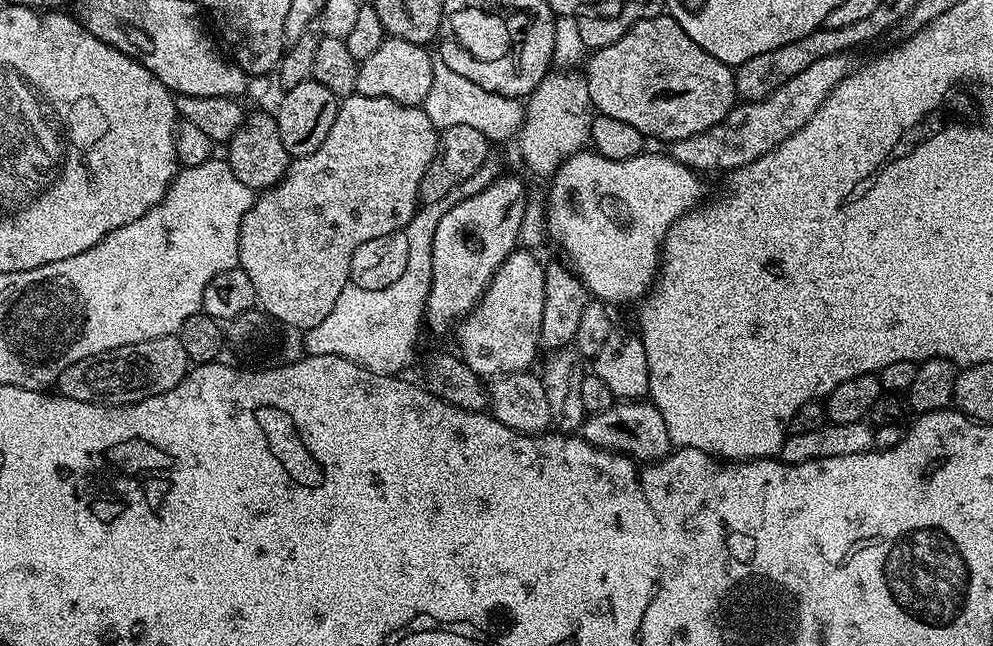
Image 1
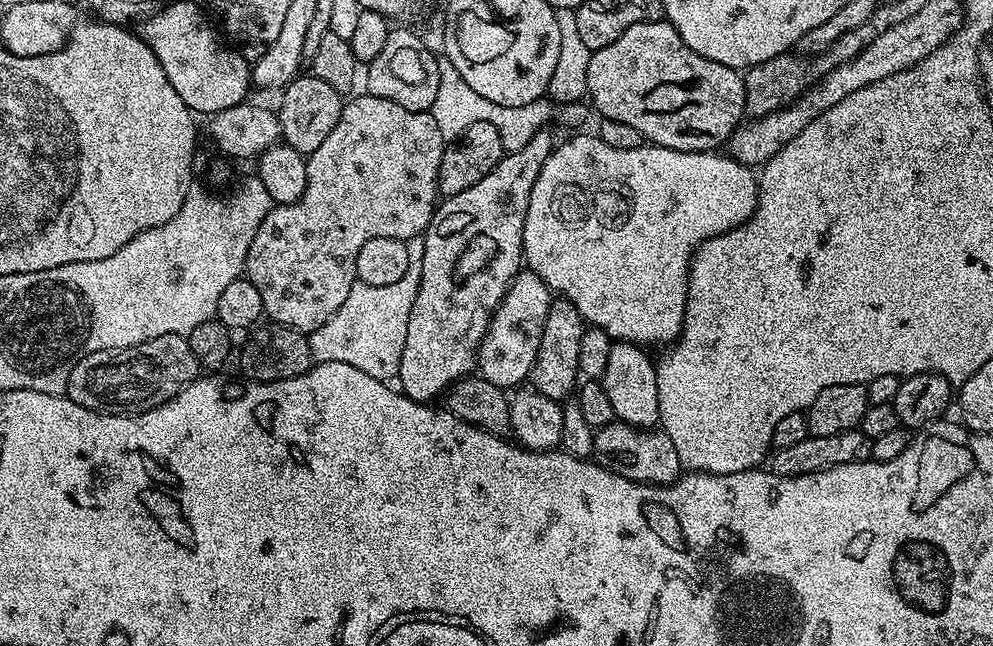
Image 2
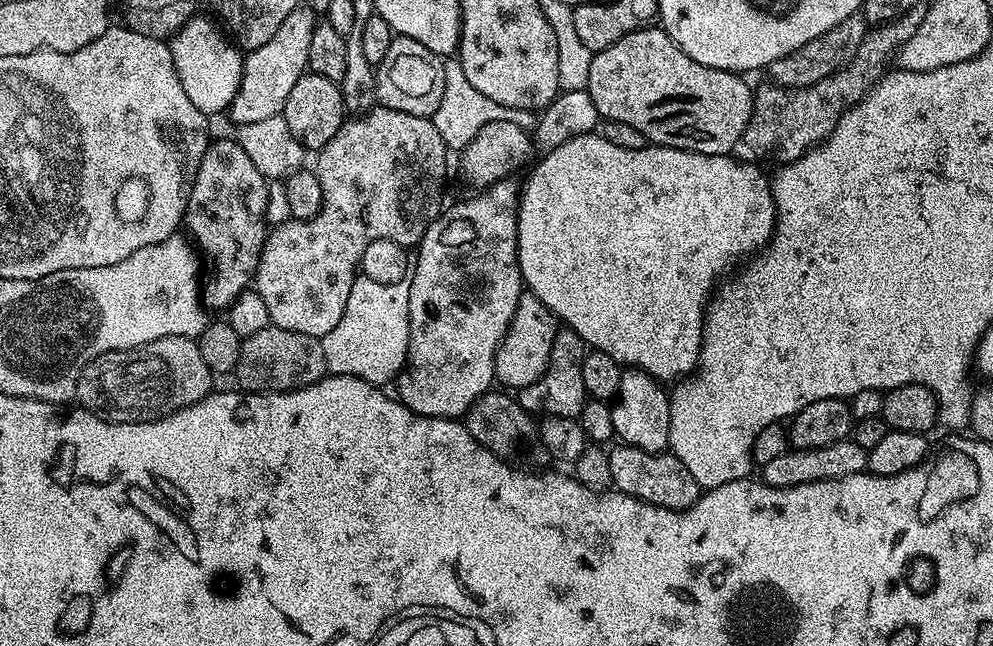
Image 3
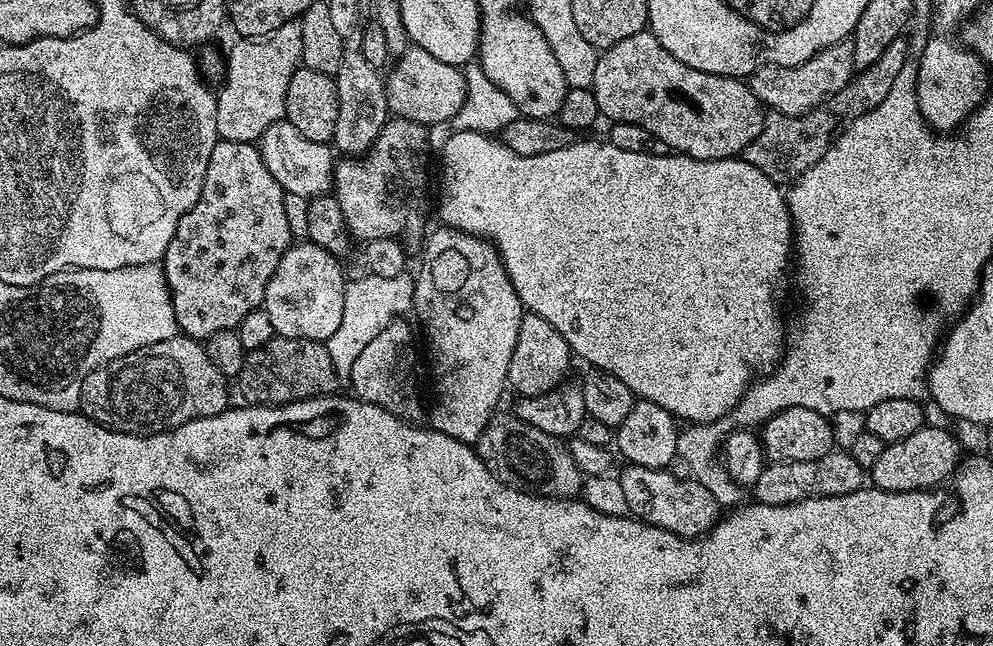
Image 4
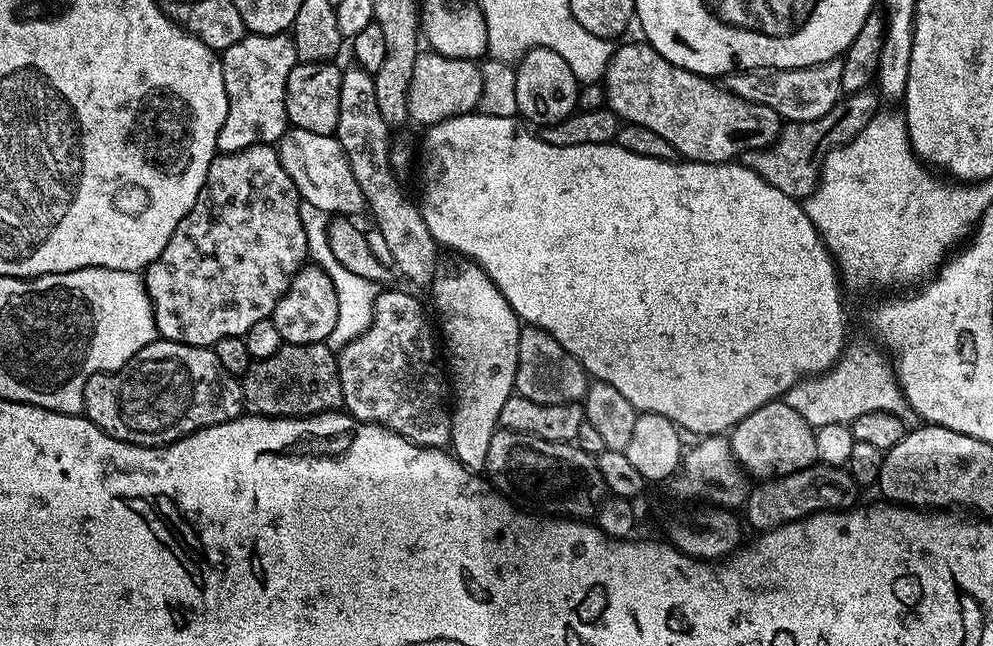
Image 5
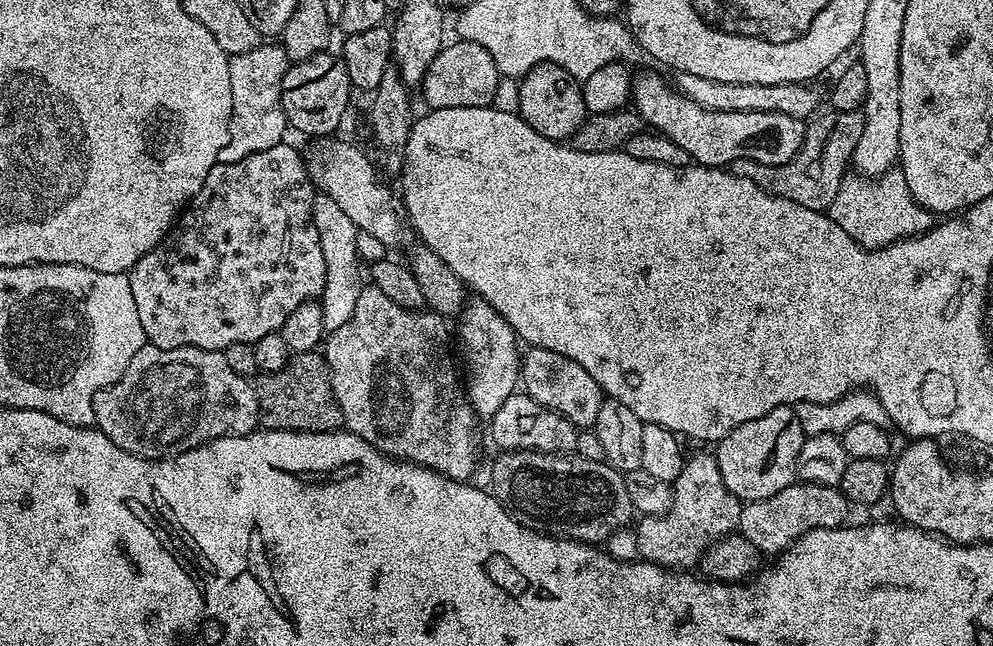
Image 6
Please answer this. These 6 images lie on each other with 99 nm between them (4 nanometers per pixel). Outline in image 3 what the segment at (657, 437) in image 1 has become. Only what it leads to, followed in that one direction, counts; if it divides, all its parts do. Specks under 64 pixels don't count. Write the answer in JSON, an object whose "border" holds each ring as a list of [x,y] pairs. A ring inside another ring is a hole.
{"border":[[[623,442],[617,443],[616,449],[608,452],[610,474],[615,491],[625,492],[648,504],[657,504],[659,508],[687,510],[700,499],[702,489],[700,483],[682,466],[677,456],[663,452],[647,452]]]}

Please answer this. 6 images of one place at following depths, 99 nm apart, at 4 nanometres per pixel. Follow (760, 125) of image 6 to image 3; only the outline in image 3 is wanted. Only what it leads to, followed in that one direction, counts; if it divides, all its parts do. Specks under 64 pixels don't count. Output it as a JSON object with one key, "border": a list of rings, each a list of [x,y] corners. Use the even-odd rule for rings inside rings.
{"border":[[[640,26],[628,32],[614,46],[595,53],[590,62],[590,82],[586,91],[594,98],[598,114],[604,120],[626,122],[639,130],[649,145],[662,148],[681,148],[687,152],[726,156],[732,147],[744,139],[744,131],[752,113],[753,89],[743,75],[702,66],[694,62],[664,33],[663,27]]]}

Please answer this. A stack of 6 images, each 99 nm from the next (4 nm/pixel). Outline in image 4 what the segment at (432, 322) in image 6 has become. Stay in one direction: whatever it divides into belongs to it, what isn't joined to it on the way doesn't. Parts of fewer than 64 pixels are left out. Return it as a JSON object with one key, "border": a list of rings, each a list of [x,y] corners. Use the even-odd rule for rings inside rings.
{"border":[[[397,318],[389,322],[386,330],[362,350],[358,362],[354,362],[350,373],[352,379],[351,391],[359,399],[376,404],[390,414],[399,416],[409,422],[419,421],[419,416],[425,415],[426,408],[420,405],[420,396],[416,393],[416,384],[412,381],[412,371],[416,368],[416,352],[412,349],[412,328],[407,319]]]}

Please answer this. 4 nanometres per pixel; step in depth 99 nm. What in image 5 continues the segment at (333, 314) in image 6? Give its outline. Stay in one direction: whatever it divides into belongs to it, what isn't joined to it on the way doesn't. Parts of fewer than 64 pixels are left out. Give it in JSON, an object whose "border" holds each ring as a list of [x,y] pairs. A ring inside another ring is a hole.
{"border":[[[301,203],[298,218],[302,218],[302,230],[306,230],[308,260],[315,267],[323,268],[330,282],[334,282],[334,294],[338,294],[338,322],[334,322],[334,330],[330,330],[326,343],[333,350],[345,348],[351,340],[358,338],[370,326],[378,285],[370,282],[370,278],[362,278],[351,270],[346,270],[346,266],[342,266],[338,258],[334,258],[334,253],[330,250],[328,233],[329,213],[318,210],[318,206]]]}

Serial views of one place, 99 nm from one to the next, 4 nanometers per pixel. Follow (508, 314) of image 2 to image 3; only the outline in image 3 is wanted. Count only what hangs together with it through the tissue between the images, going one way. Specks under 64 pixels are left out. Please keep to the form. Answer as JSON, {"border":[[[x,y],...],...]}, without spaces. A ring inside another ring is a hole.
{"border":[[[521,295],[514,318],[508,327],[508,333],[496,351],[494,362],[496,380],[504,383],[505,385],[501,385],[508,390],[519,390],[538,382],[538,378],[542,378],[548,365],[550,350],[557,331],[558,324],[552,311],[537,296]]]}

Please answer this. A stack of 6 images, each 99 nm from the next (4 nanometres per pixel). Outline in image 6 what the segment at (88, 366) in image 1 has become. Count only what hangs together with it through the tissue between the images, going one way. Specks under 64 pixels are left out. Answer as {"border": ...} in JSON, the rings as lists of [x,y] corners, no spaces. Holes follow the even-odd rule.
{"border":[[[145,343],[130,366],[110,386],[100,388],[94,394],[95,427],[100,429],[114,446],[147,460],[163,460],[165,456],[176,456],[207,440],[223,436],[241,436],[257,431],[260,424],[260,407],[255,387],[245,377],[234,374],[226,363],[223,351],[211,352],[201,348],[159,348]]]}

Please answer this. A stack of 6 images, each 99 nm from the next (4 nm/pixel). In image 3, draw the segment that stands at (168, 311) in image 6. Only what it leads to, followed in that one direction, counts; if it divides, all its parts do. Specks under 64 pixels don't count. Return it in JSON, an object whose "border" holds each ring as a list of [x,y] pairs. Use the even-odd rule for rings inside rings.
{"border":[[[213,139],[209,143],[206,154],[198,166],[196,180],[192,183],[186,213],[186,228],[188,224],[189,232],[187,235],[194,241],[195,247],[201,253],[217,252],[221,256],[221,260],[216,264],[216,273],[209,280],[207,277],[202,284],[202,303],[205,309],[227,310],[232,307],[234,298],[238,298],[238,294],[249,287],[250,277],[254,272],[254,261],[264,247],[266,228],[260,225],[260,215],[268,208],[268,187],[270,187],[269,181],[258,170],[258,166],[250,162],[246,150],[235,139]]]}

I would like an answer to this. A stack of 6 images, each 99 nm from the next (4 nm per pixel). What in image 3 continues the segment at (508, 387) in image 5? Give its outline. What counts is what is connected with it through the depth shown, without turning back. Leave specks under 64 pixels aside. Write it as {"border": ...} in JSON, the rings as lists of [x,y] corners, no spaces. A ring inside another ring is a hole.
{"border":[[[499,180],[479,194],[472,194],[476,196],[469,200],[453,208],[445,207],[415,249],[408,303],[408,372],[401,371],[394,384],[400,403],[414,414],[460,420],[467,416],[473,402],[493,387],[496,351],[508,333],[526,288],[516,253],[518,184],[514,181]]]}

